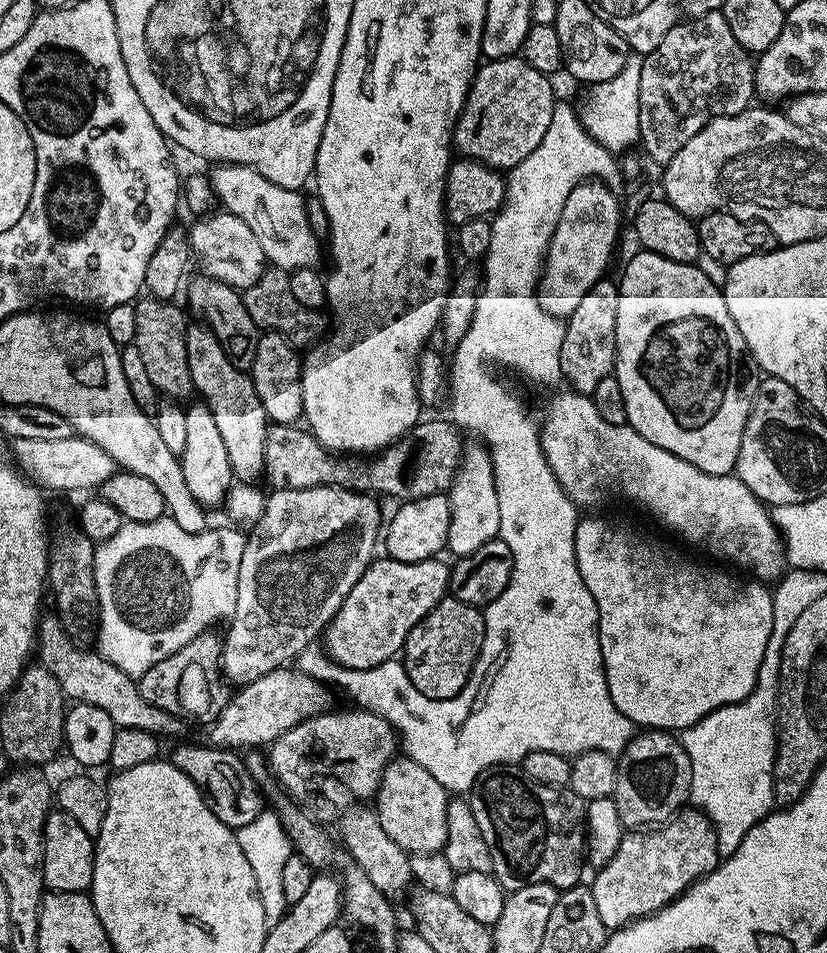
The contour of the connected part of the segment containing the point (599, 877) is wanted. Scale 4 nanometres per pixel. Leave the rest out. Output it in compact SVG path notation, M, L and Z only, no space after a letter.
M692 806L677 812L667 824L653 827L651 830L629 831L622 836L614 856L605 865L597 867L594 872L596 877L590 880L594 903L598 906L598 914L602 917L605 928L625 928L634 920L653 916L671 900L681 896L695 880L701 880L706 874L714 871L720 865L721 859L720 850L716 846L716 827L708 821L703 812Z

